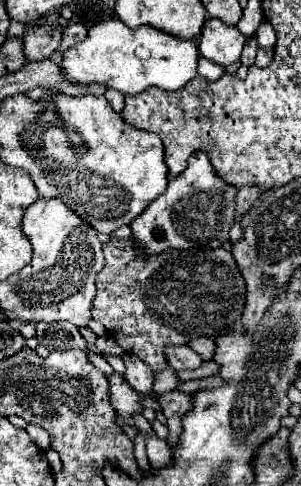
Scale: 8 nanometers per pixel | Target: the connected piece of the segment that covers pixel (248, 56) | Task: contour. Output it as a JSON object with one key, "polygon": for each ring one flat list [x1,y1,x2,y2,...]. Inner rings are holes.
{"polygon":[[250,38,242,50,242,56,240,56,240,62,250,68,254,64,254,58,256,58,256,52,258,52,258,46,256,46,256,38]]}

